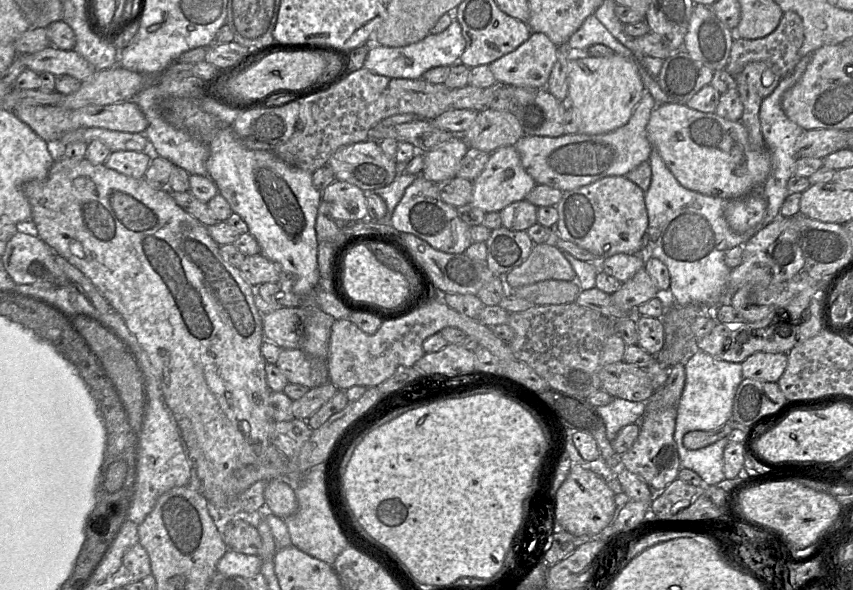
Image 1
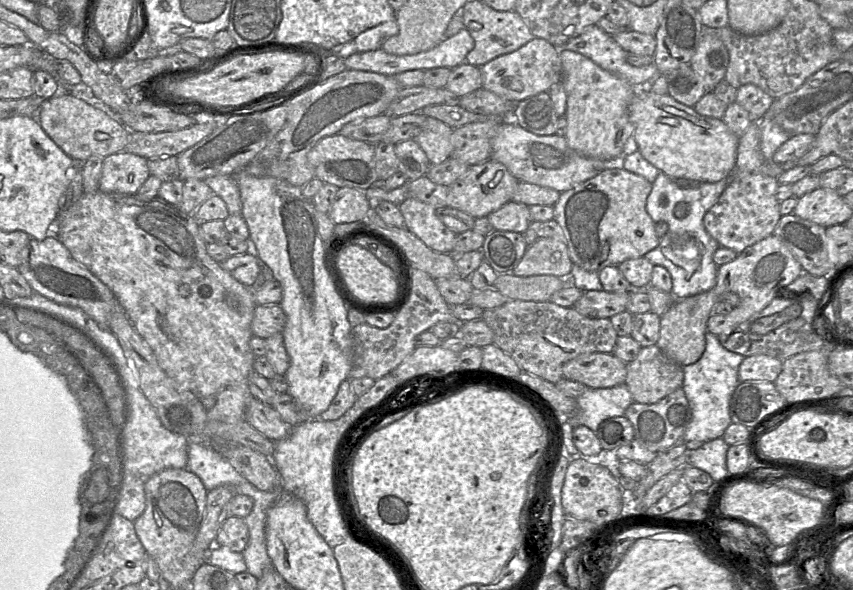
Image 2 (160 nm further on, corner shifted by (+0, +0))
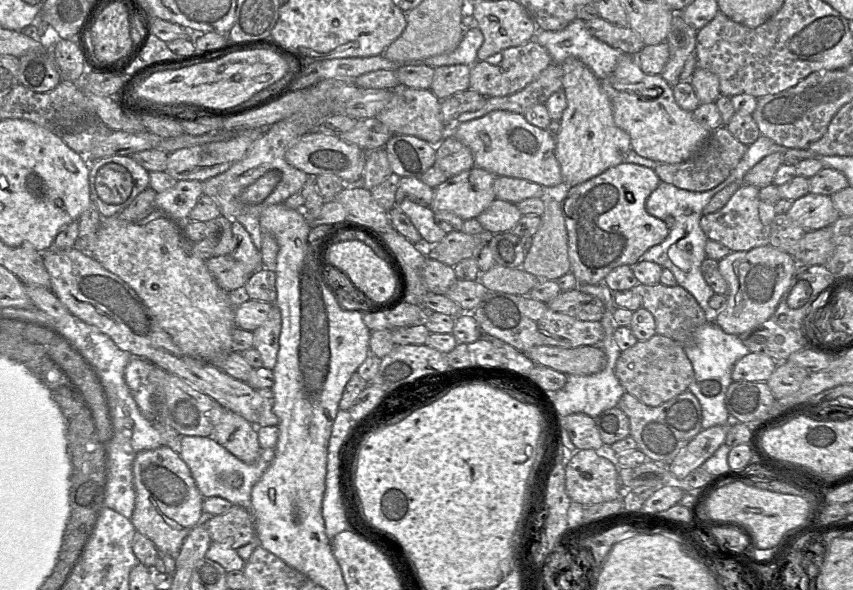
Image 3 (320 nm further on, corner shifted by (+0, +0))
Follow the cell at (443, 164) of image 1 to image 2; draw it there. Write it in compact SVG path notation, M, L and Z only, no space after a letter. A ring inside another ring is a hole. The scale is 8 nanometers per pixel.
M426 117L422 132L414 140L427 155L430 165L440 164L451 157L453 131L444 122Z

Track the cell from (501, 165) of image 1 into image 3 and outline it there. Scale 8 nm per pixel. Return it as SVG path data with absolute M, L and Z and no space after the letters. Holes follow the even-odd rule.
M482 168L463 171L434 188L430 207L434 212L452 212L464 221L476 219L496 199L495 178Z

